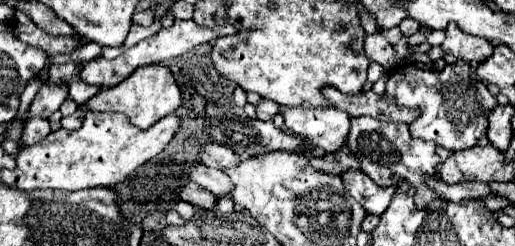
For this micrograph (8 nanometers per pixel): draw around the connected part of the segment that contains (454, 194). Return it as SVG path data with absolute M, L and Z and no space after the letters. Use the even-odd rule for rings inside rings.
M428 177L428 187L452 203L482 201L488 195L496 195L486 183L476 183L476 181L464 181L458 185L448 185L438 177Z

